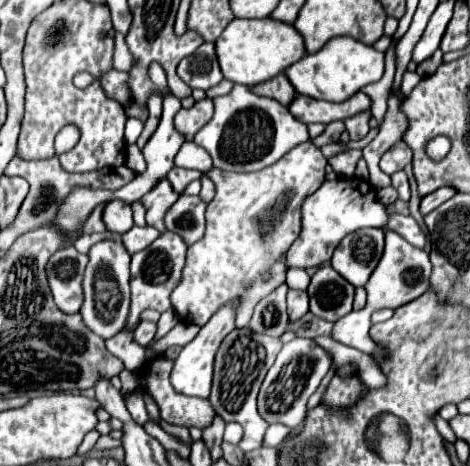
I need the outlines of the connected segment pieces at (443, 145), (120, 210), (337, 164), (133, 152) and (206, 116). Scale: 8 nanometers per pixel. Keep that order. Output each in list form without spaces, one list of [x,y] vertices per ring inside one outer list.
[[[436,136],[436,138],[430,140],[428,146],[426,146],[428,156],[434,158],[434,160],[442,158],[444,154],[448,154],[448,150],[450,150],[450,140],[448,140],[448,138],[442,138],[442,136]]]
[[[122,200],[108,202],[102,210],[102,222],[106,224],[106,230],[110,230],[114,234],[128,232],[134,226],[130,204],[126,204]]]
[[[344,150],[344,152],[338,152],[336,156],[328,158],[328,164],[332,166],[332,170],[342,176],[342,178],[352,178],[354,176],[354,168],[356,168],[356,162],[362,158],[362,150]]]
[[[136,144],[128,146],[128,150],[126,150],[126,166],[128,166],[130,170],[138,172],[138,174],[146,170],[146,162],[144,162],[144,156],[142,156],[142,152],[140,152],[140,148],[138,148]]]
[[[204,98],[200,102],[196,102],[194,108],[190,108],[190,110],[182,108],[174,118],[174,128],[180,134],[184,134],[184,138],[190,142],[192,136],[212,118],[212,114],[214,114],[214,102],[212,102],[212,98]]]

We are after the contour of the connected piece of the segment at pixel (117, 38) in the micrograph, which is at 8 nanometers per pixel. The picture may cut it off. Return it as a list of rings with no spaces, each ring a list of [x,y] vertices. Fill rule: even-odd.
[[[120,32],[114,34],[114,68],[122,70],[122,72],[128,72],[132,68],[134,60],[128,52],[128,46],[124,42],[124,36]]]

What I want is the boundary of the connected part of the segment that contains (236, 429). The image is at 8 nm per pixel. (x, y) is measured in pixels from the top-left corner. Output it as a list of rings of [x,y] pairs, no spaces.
[[[234,422],[226,424],[226,432],[224,432],[224,440],[230,444],[238,444],[242,440],[242,428]]]

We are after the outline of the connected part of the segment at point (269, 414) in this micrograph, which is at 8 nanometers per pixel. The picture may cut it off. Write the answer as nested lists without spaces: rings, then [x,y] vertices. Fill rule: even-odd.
[[[294,338],[282,346],[274,366],[268,370],[260,394],[258,394],[258,412],[268,424],[284,424],[290,430],[302,424],[306,416],[308,398],[316,392],[320,380],[328,372],[330,356],[324,348],[316,346],[312,340]]]

